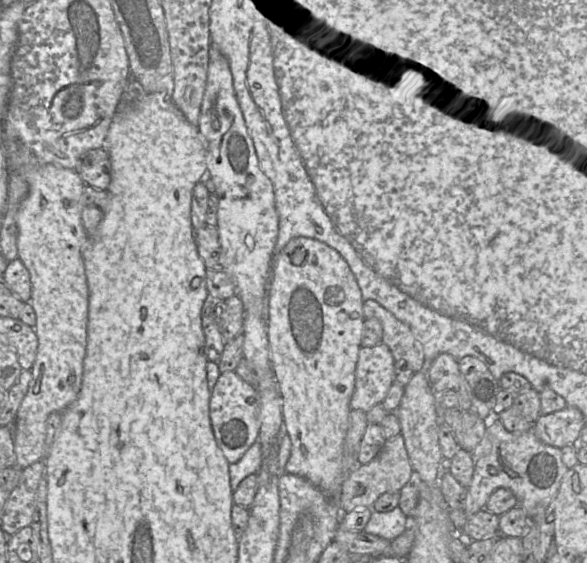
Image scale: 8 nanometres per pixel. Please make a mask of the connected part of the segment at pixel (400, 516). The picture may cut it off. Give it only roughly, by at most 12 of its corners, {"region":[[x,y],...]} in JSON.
{"region":[[399,508],[373,511],[364,532],[392,541],[409,526]]}

